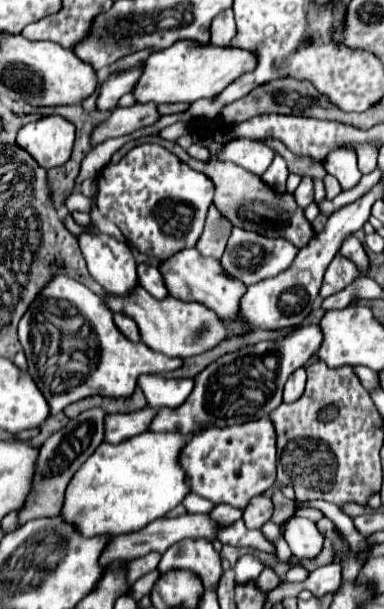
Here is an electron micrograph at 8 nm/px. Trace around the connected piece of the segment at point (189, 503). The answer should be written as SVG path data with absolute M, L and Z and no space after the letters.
M188 494L184 500L182 500L182 506L188 510L188 512L196 512L196 514L208 514L212 504L200 496L194 496L194 494Z

